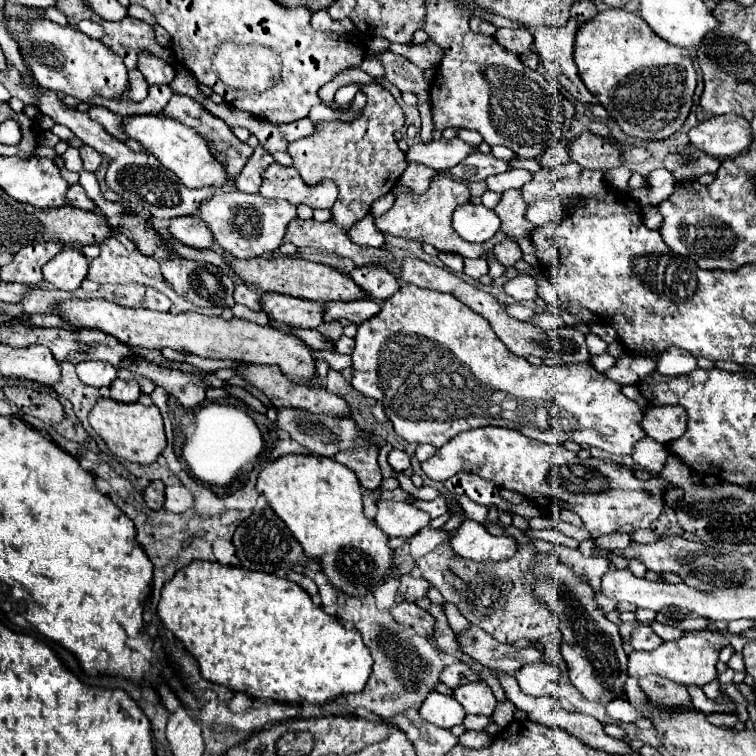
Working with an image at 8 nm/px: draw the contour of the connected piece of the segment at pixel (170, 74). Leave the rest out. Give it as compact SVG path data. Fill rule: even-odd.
M142 52L138 60L138 70L144 74L148 84L170 84L174 78L174 70L168 62L152 56L150 52Z

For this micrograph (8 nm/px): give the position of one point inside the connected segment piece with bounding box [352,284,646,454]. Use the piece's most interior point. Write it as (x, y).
(439, 369)

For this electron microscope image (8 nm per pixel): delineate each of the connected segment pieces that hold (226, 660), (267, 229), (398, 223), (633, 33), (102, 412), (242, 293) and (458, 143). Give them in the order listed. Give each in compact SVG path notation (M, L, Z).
M192 562L176 572L172 582L164 586L158 616L164 626L182 640L186 650L194 654L206 680L250 694L252 698L326 704L340 696L362 692L372 672L370 650L356 630L344 628L338 618L314 606L308 592L292 580L276 578L266 572L222 566L218 562Z
M222 192L200 206L200 218L212 230L216 242L234 254L234 258L256 258L262 254L272 254L282 246L282 238L290 220L296 218L296 206L282 200L266 200L260 194L244 192Z
M438 174L438 176L434 176L430 188L420 196L416 196L404 184L398 184L396 190L400 190L400 192L396 194L394 206L388 212L384 212L382 216L374 216L374 224L382 232L390 232L394 236L410 238L410 240L418 238L420 242L432 244L440 252L454 252L454 254L460 254L460 256L470 259L482 258L484 254L492 252L496 242L502 242L507 238L506 234L499 230L493 238L484 243L470 243L454 232L454 228L452 228L452 212L454 212L456 206L460 206L460 204L464 204L468 200L468 186L458 182L458 180L452 180L452 178L446 178L446 176Z
M624 8L600 12L578 28L574 62L586 88L628 136L642 140L670 138L682 128L692 108L696 70L690 52L660 40L638 14Z
M98 398L96 406L90 412L90 426L106 442L112 454L130 462L152 464L166 448L162 416L154 404L142 404L140 400L132 404L124 404L112 398Z
M238 284L234 290L234 300L236 304L244 304L254 312L260 312L260 292L246 286L246 284Z
M452 138L452 140L432 140L430 144L414 144L408 154L406 160L408 162L422 162L434 170L448 170L456 164L460 164L466 156L470 156L474 152L474 146L470 146L468 142L460 140L460 138Z

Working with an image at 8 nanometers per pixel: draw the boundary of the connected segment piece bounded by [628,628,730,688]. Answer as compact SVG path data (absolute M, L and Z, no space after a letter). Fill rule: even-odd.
M690 630L682 638L672 640L672 642L662 642L658 648L646 652L632 652L628 660L628 674L634 678L642 678L648 674L658 674L672 678L680 684L692 684L692 686L706 686L710 680L716 678L716 662L719 660L720 650L728 646L730 642L724 638L720 630Z

